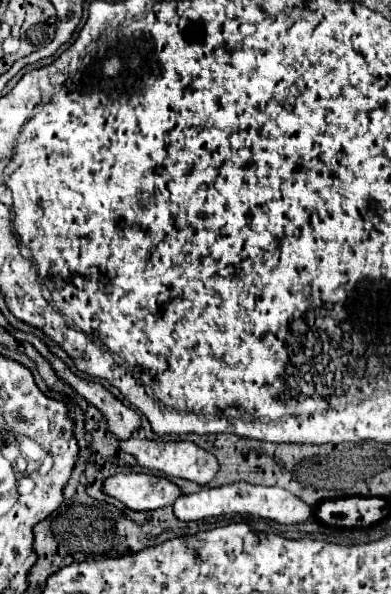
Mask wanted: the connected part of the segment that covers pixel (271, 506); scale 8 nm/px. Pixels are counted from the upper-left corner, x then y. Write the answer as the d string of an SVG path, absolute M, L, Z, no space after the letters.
M239 481L235 485L223 485L217 489L201 489L199 493L193 493L193 495L183 495L173 505L173 511L181 521L199 521L205 517L227 515L227 513L249 513L249 515L257 515L257 517L263 517L269 521L283 523L283 525L305 523L313 515L311 505L307 505L303 499L299 499L297 495L293 495L281 487L255 487L255 485L247 485L243 481Z

